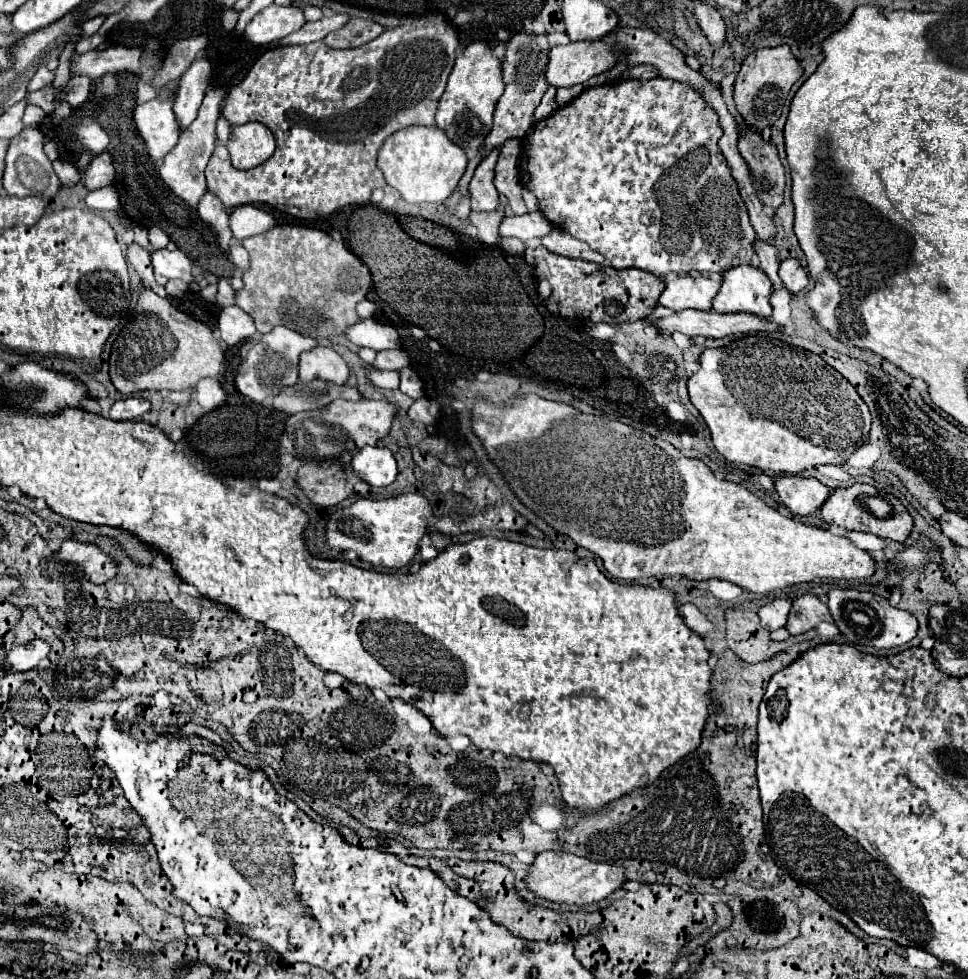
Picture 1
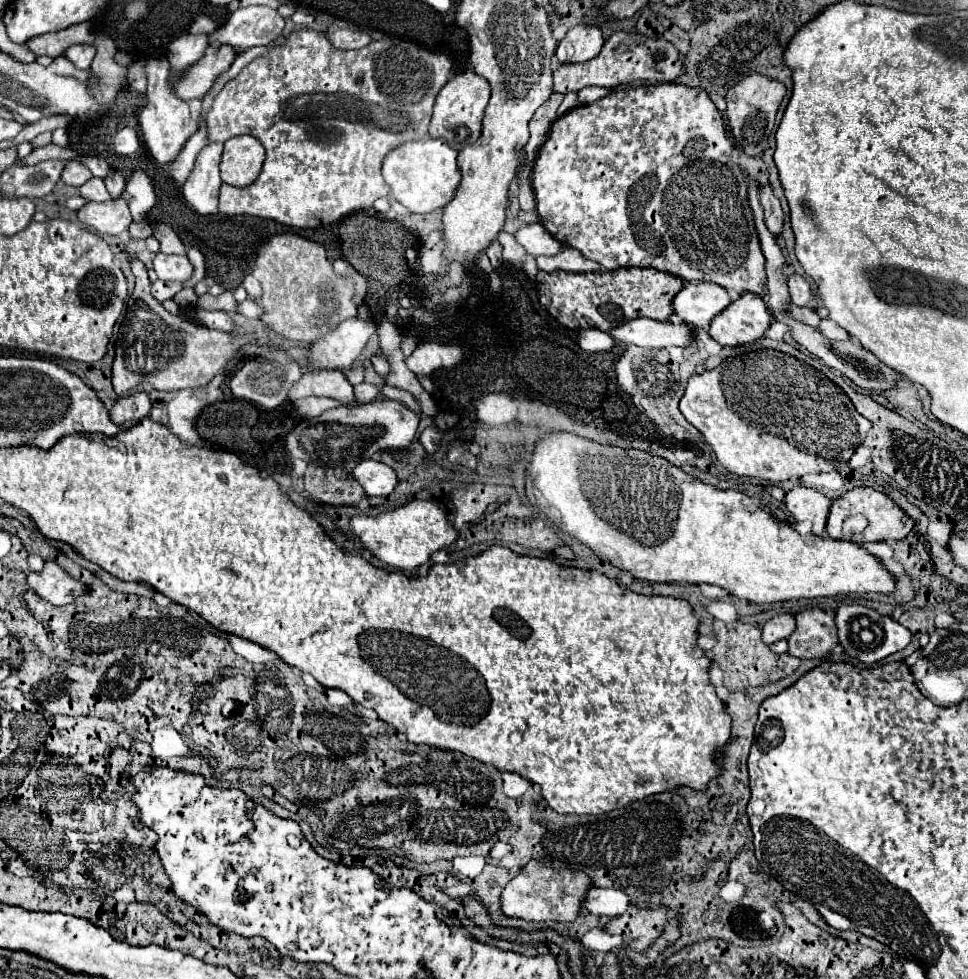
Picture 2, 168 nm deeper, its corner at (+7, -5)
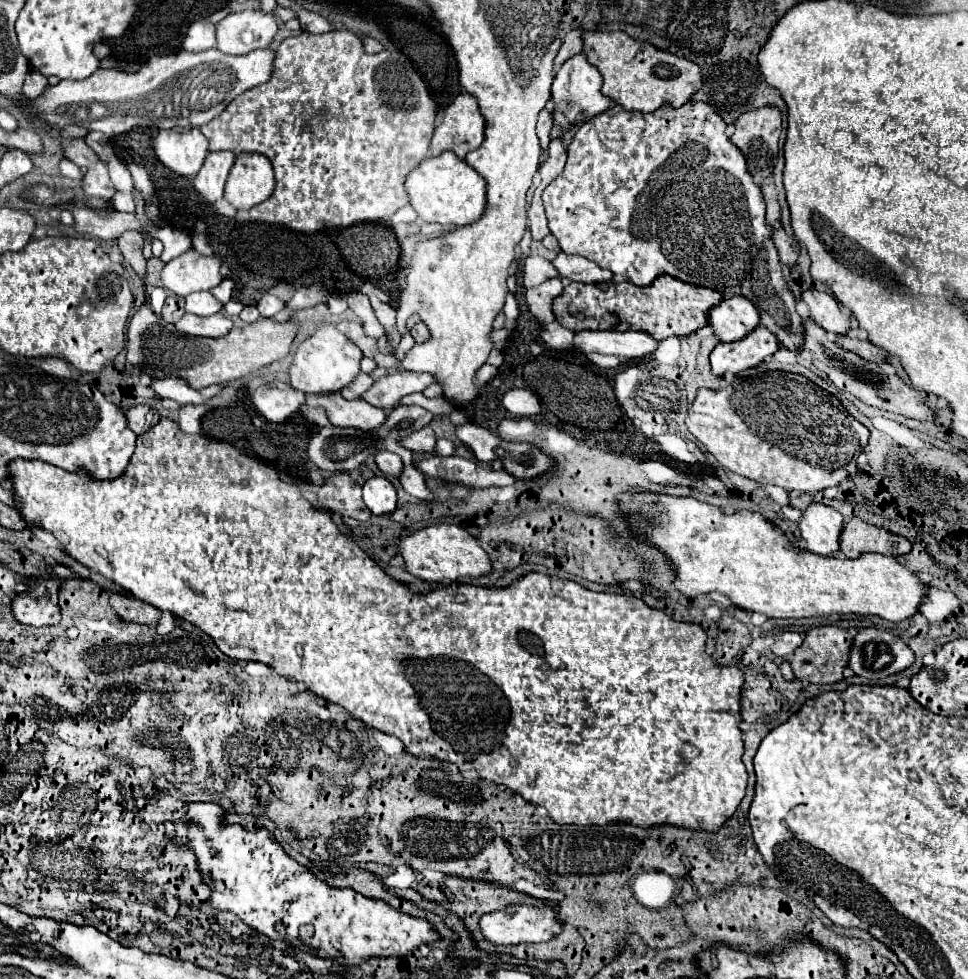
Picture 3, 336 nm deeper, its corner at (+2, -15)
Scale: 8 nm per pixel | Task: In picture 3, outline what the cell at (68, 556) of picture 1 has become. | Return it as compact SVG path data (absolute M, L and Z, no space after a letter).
M18 595L10 603L12 615L18 623L30 627L58 625L60 623L60 607L52 603L52 599L30 599L30 595Z

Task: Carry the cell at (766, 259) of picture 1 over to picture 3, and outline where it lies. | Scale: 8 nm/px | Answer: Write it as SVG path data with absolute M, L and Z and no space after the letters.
M848 335L838 337L838 341L844 345L844 349L860 355L866 361L872 361L872 363L886 363L888 361L888 353L884 349L872 345L870 341L858 341L858 339L852 339Z

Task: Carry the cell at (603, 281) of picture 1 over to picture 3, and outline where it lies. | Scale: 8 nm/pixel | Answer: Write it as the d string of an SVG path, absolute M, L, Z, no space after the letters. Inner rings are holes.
M660 275L652 285L638 287L634 283L568 283L564 293L554 301L554 315L558 323L570 327L574 333L582 329L616 329L616 331L644 331L656 341L666 337L684 337L708 325L708 313L724 299L722 293ZM584 313L584 319L572 317Z

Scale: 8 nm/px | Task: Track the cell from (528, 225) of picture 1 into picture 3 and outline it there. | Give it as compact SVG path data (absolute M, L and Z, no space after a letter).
M558 253L556 259L552 261L554 267L562 273L562 277L570 281L582 281L582 283L598 283L598 281L610 281L614 275L608 269L600 269L596 263L584 259L584 257L574 257L566 253Z

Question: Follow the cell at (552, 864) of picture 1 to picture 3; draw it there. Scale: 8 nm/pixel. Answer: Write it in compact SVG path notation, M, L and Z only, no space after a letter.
M504 907L480 917L480 931L494 945L542 943L546 939L552 939L558 929L558 923L554 923L554 911L546 911L546 907Z

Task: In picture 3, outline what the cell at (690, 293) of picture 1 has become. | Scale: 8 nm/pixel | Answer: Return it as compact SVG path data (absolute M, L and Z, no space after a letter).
M728 297L710 311L710 325L720 341L732 343L760 325L760 313L746 297Z

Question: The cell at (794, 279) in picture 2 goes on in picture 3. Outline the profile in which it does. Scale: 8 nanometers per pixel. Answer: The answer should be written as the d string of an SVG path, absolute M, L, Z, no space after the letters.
M808 289L802 293L802 301L808 305L810 317L818 327L836 335L846 335L850 331L850 315L840 309L830 293Z

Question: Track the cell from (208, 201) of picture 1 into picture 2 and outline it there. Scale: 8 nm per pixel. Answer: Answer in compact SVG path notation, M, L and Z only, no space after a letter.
M211 143L197 157L197 165L183 185L183 199L197 215L215 215L217 213L217 195L219 195L219 159L223 143Z

